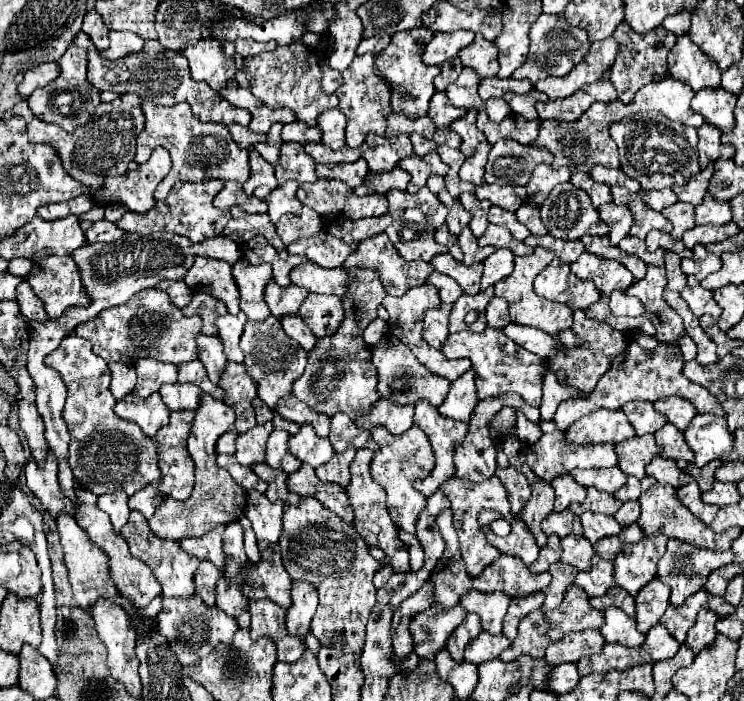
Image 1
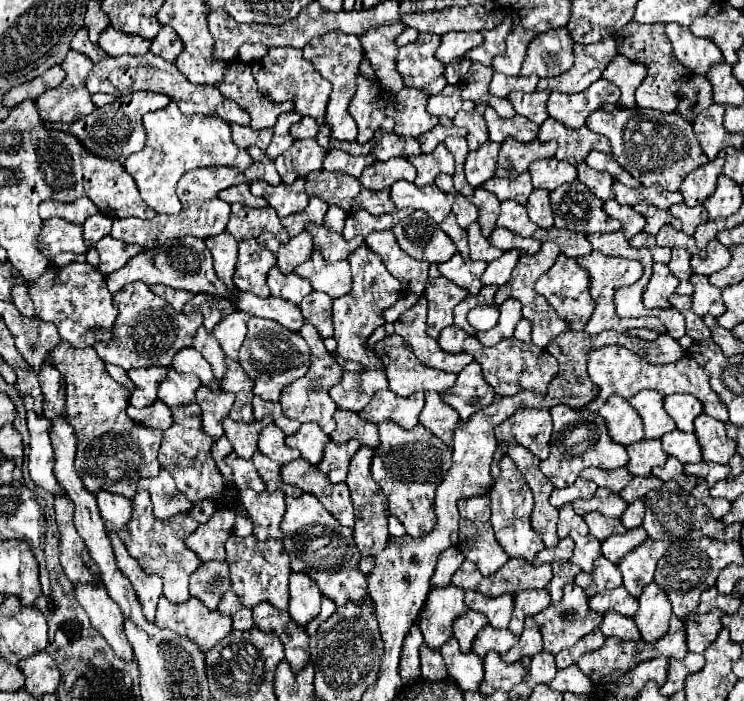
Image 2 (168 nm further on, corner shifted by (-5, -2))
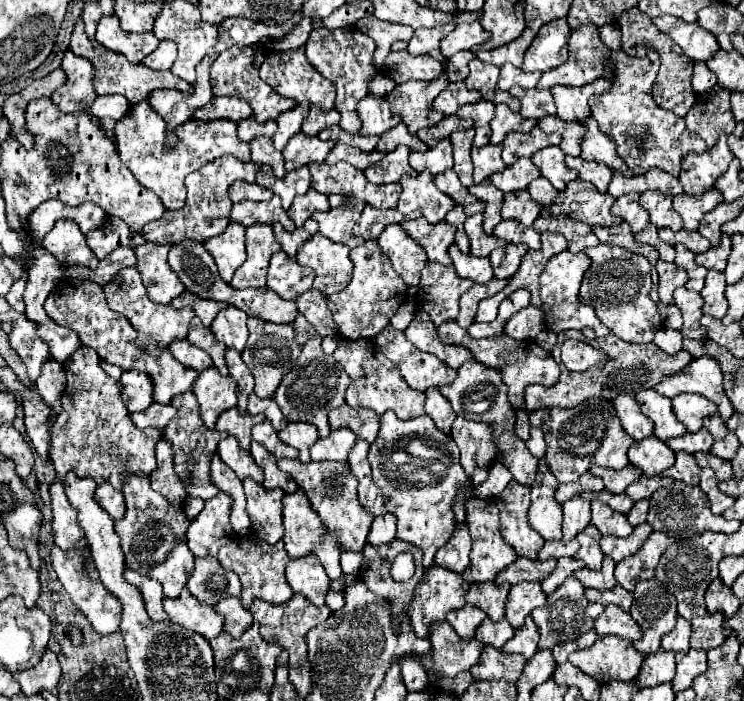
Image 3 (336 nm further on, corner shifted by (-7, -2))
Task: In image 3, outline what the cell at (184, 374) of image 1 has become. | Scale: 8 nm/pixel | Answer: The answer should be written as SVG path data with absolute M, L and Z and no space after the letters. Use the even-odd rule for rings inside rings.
M184 338L184 340L174 340L174 342L168 346L168 350L170 350L184 366L196 368L198 372L202 372L202 370L206 370L208 366L212 366L210 356L208 356L204 350L200 350L200 348L196 348L194 344L190 344L186 338Z

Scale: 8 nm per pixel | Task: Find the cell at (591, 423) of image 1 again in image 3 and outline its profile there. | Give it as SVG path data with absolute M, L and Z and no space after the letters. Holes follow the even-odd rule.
M620 394L618 398L614 398L614 406L616 412L620 416L622 428L634 438L634 440L642 440L646 436L652 434L652 422L640 412L636 398L632 394Z

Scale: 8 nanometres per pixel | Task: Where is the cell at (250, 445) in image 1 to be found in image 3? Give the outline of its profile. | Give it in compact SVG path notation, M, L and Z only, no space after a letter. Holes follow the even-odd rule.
M232 408L232 410L220 414L220 418L216 422L216 430L236 436L240 440L240 446L244 450L250 450L250 442L252 442L250 430L252 430L254 424L258 424L262 420L264 420L264 416L260 416L260 414L256 414L256 416L250 416L250 414L240 416L240 412L236 408Z

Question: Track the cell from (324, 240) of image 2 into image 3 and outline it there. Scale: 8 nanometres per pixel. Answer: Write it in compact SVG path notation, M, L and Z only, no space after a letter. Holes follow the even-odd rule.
M342 200L338 208L332 208L324 214L316 212L312 218L320 224L320 234L334 242L342 242L350 248L356 248L364 244L364 238L354 236L352 228L360 218L360 212L364 208L364 200Z

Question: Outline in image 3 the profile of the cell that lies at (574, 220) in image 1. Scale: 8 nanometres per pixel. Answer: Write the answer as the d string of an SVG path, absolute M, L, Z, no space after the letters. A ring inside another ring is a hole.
M582 178L568 182L568 186L558 192L556 204L552 204L550 214L566 214L574 220L582 220L590 226L614 226L622 220L610 212L614 198L610 194L596 192L596 188Z

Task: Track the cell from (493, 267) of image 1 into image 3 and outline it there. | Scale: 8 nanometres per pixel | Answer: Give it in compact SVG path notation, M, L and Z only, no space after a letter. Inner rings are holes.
M506 244L504 248L496 248L490 254L490 262L496 278L512 278L520 268L520 260L526 254L526 244Z

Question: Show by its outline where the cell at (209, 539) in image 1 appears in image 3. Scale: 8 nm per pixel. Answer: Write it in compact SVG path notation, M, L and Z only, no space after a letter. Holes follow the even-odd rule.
M218 492L212 500L206 500L206 506L196 518L192 518L186 532L188 548L194 556L216 556L220 546L234 536L230 526L230 510L232 498L226 492Z

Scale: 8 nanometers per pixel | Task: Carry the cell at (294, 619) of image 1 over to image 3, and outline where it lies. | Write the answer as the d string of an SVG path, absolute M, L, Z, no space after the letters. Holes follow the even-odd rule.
M302 556L300 560L290 560L286 566L286 578L294 592L306 596L316 606L324 604L330 588L330 578L326 576L316 556Z

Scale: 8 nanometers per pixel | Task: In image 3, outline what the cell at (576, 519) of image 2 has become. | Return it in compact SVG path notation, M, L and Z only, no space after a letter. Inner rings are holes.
M576 496L570 498L562 504L564 510L564 542L570 542L576 538L576 534L580 534L588 524L590 524L590 502Z

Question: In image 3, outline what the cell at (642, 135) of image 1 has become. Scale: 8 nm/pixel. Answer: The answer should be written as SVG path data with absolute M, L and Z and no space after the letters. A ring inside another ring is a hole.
M622 50L612 52L602 72L602 76L612 82L612 88L602 96L592 96L590 110L600 124L600 130L616 140L618 154L634 174L642 174L656 166L678 176L682 158L688 152L704 152L706 144L700 136L688 132L682 118L656 106L652 100L656 72L658 64L650 58L632 58Z

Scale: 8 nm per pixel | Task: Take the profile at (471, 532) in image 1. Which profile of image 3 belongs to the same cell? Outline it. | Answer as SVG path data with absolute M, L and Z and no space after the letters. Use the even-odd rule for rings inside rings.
M472 498L466 504L466 522L472 536L472 552L470 552L470 570L474 582L488 582L494 580L500 570L504 570L508 564L512 564L518 556L510 544L504 542L500 536L500 516L498 508L492 500L480 500Z

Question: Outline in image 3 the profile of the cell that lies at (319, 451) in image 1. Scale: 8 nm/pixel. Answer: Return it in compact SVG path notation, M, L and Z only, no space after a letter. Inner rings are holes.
M290 422L282 432L278 432L280 440L292 444L300 452L302 462L310 462L310 446L318 440L318 432L312 424Z

